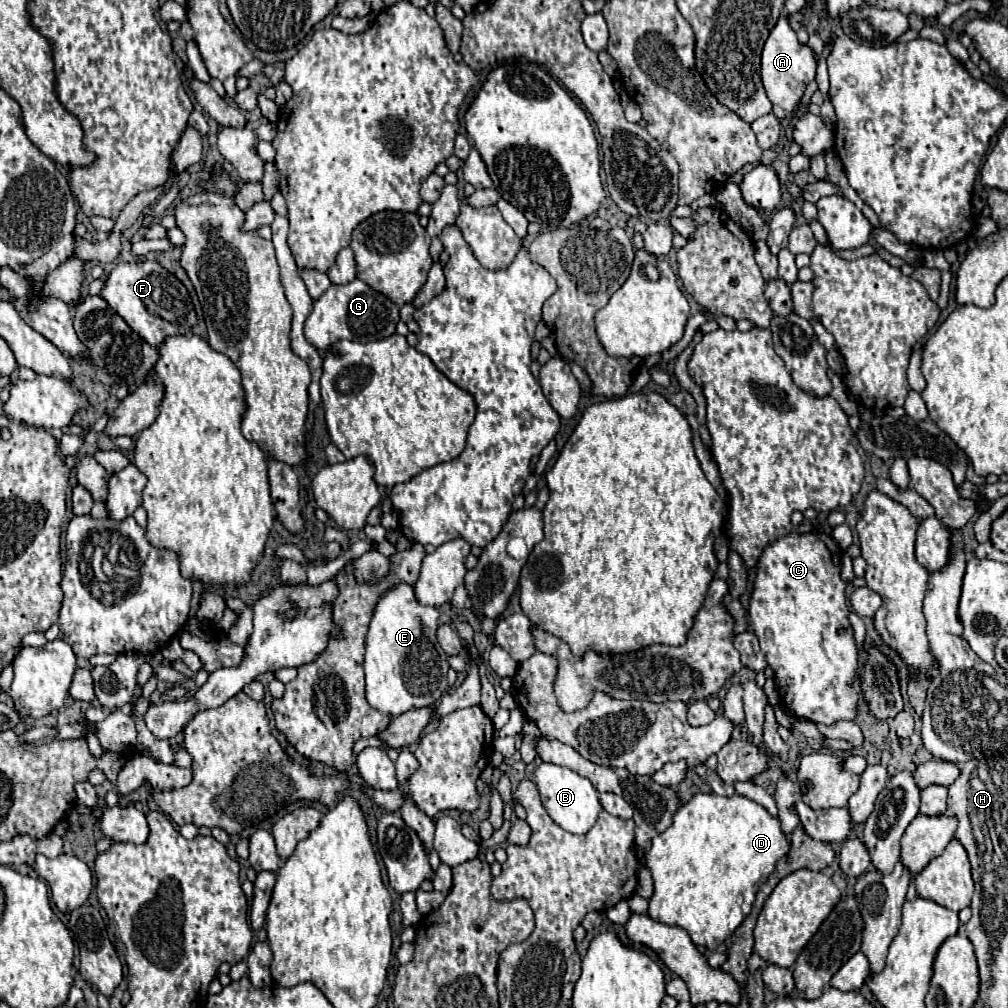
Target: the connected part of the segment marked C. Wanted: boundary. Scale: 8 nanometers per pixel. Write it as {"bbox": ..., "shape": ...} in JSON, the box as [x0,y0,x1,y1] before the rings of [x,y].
{"bbox":[749,531,857,725],"shape":[[[825,531],[789,533],[785,537],[779,537],[767,545],[767,549],[763,549],[763,557],[757,563],[753,593],[749,599],[749,627],[759,637],[765,659],[775,671],[785,709],[789,709],[795,717],[803,717],[815,723],[819,721],[825,725],[831,725],[839,719],[853,719],[857,711],[857,693],[851,687],[857,669],[857,647],[853,629],[847,619],[847,583],[839,575],[841,555],[843,551]]]}

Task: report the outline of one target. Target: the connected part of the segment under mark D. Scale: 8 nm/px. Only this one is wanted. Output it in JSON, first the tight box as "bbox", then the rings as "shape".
{"bbox":[645,793,791,949],"shape":[[[697,793],[679,807],[673,817],[673,825],[655,837],[653,847],[645,853],[645,867],[653,875],[655,893],[649,899],[649,917],[683,927],[695,945],[717,949],[749,915],[755,901],[755,893],[761,881],[773,873],[777,861],[791,849],[789,837],[781,829],[779,817],[767,813],[767,809],[743,795],[719,797],[715,793]]]}

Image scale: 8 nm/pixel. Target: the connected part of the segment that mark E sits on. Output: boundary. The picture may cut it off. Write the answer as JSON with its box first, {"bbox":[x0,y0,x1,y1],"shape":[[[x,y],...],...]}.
{"bbox":[365,583,449,717],"shape":[[[399,583],[379,597],[365,637],[367,701],[373,709],[397,717],[409,709],[437,703],[447,691],[449,663],[435,637],[437,627],[437,607],[419,605],[411,585]]]}

